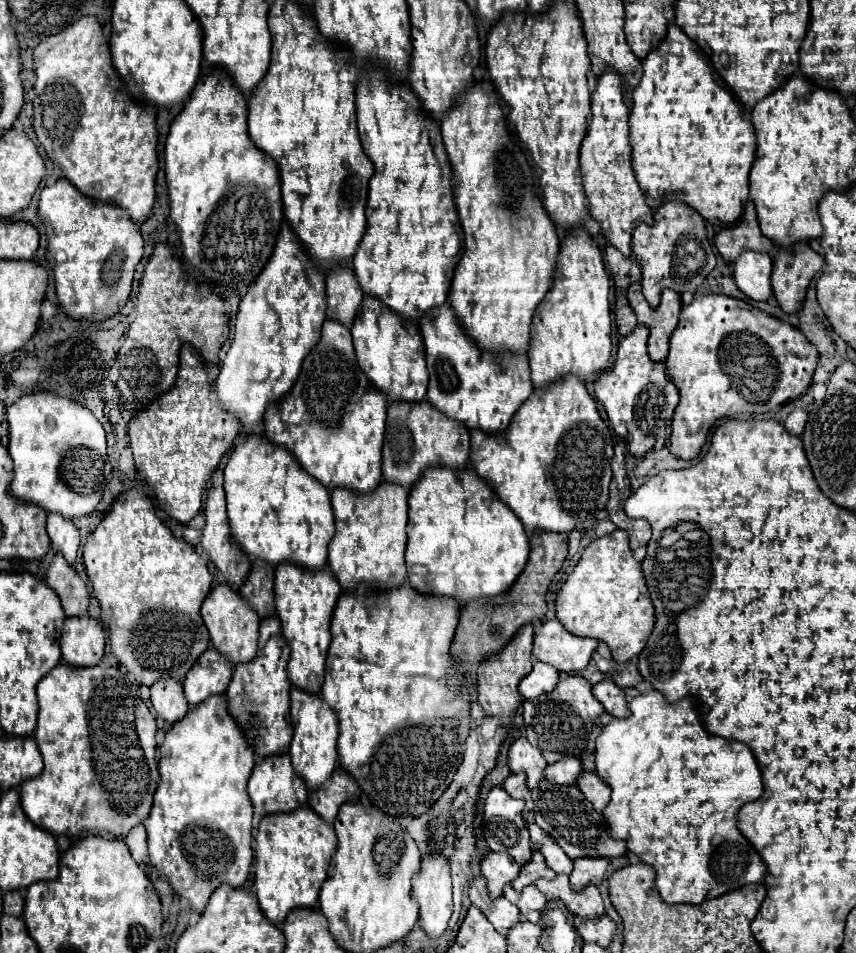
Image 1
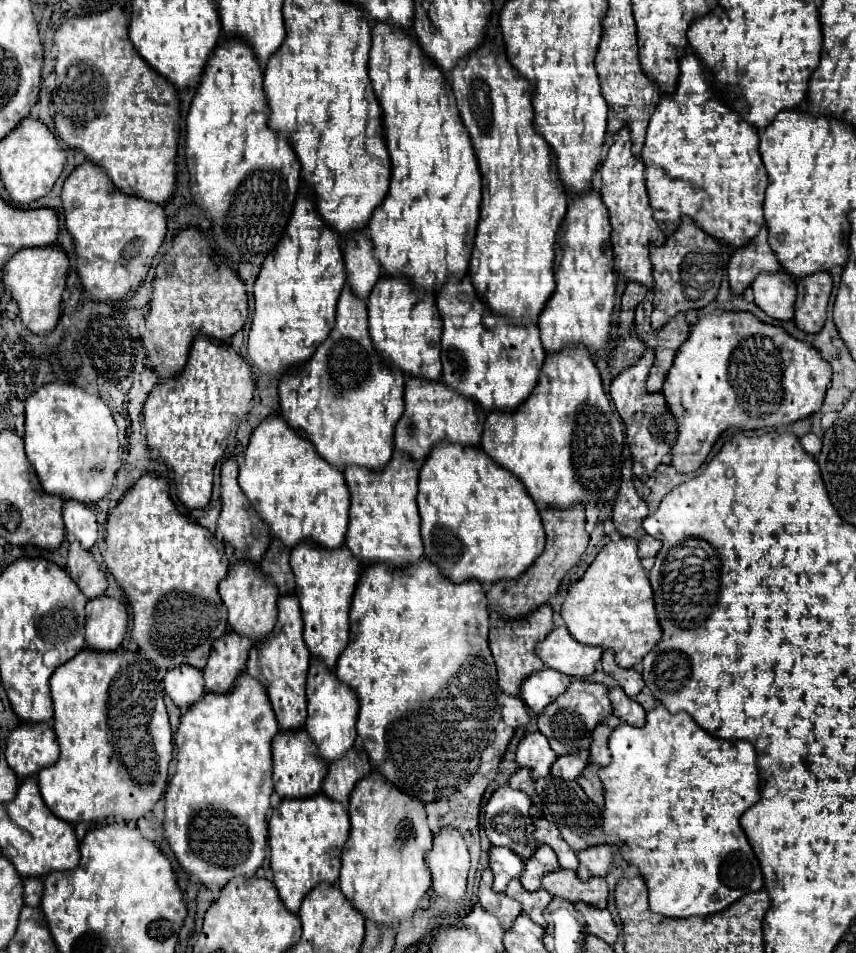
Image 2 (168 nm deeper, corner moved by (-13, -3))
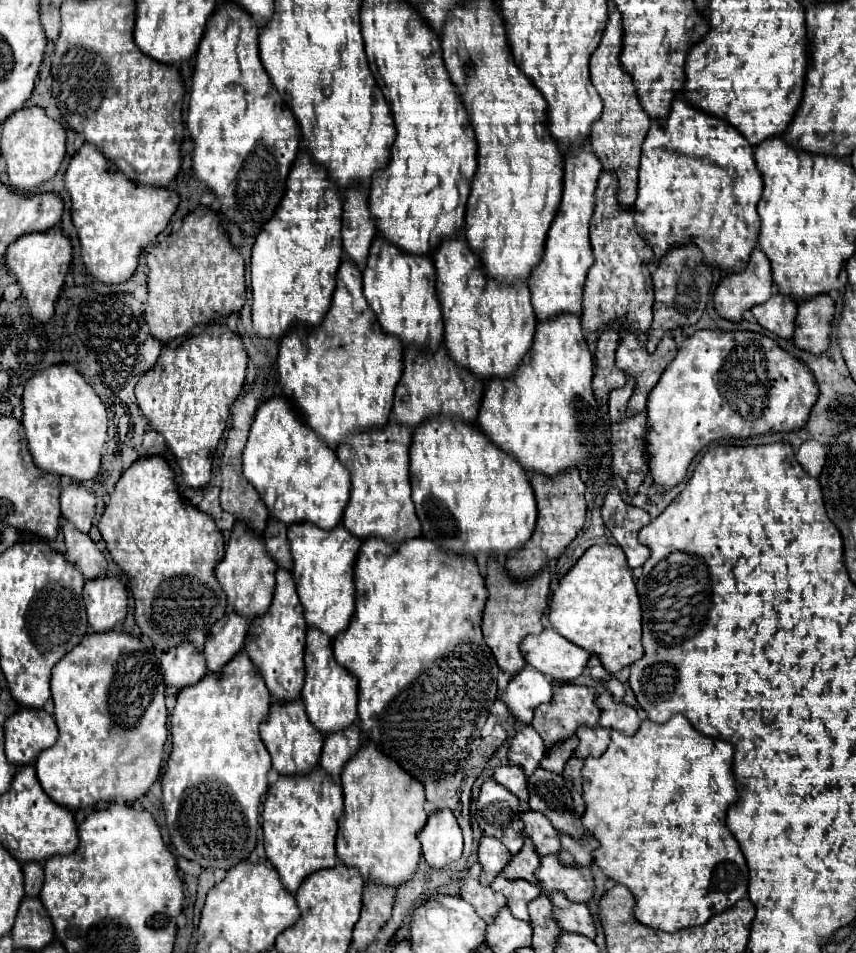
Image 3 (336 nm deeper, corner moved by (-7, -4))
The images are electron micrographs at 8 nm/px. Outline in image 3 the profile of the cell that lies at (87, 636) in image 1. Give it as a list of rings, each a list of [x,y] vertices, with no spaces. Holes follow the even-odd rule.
[[[94,579],[84,585],[88,623],[94,633],[116,631],[126,617],[128,593],[118,579]]]

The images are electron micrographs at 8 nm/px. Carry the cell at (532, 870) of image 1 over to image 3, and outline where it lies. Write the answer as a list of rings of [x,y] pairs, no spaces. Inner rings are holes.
[[[524,837],[524,847],[518,855],[512,857],[512,861],[506,865],[504,869],[504,875],[508,879],[518,879],[522,877],[524,881],[530,881],[530,883],[536,883],[536,877],[534,877],[534,871],[538,869],[540,865],[540,855],[536,853],[534,849],[534,843],[530,841],[530,837]]]

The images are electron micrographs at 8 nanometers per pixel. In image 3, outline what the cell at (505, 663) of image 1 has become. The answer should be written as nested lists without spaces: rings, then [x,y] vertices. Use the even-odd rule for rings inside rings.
[[[488,559],[488,575],[486,575],[486,589],[490,593],[486,609],[484,609],[484,621],[482,621],[482,633],[486,645],[492,649],[496,663],[502,673],[516,675],[524,669],[526,661],[520,653],[520,643],[528,635],[542,633],[542,615],[548,607],[548,595],[550,595],[550,573],[548,569],[542,569],[536,577],[518,583],[508,577],[504,567],[498,559]]]

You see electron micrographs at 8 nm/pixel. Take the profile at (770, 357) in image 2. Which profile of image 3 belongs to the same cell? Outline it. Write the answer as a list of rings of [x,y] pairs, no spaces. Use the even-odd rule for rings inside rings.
[[[704,329],[704,331],[696,331],[694,335],[690,335],[682,347],[678,349],[678,355],[674,357],[674,361],[664,369],[660,381],[656,383],[656,387],[650,391],[648,395],[648,437],[646,437],[646,451],[648,451],[648,465],[650,465],[650,473],[654,477],[654,483],[658,485],[658,491],[670,489],[674,485],[678,485],[684,477],[686,471],[692,463],[692,459],[712,441],[716,439],[730,439],[730,437],[756,437],[756,435],[764,435],[764,433],[776,433],[776,431],[798,431],[804,423],[806,417],[810,415],[810,409],[814,407],[814,401],[818,399],[818,383],[814,381],[814,373],[810,373],[810,369],[806,369],[806,365],[802,365],[796,357],[790,357],[774,339],[762,335],[762,333],[754,333],[754,331],[720,331],[720,329]]]

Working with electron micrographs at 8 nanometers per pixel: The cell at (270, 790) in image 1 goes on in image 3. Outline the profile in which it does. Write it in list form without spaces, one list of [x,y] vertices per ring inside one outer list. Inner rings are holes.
[[[302,699],[282,703],[282,705],[272,703],[268,719],[260,725],[260,737],[272,757],[272,767],[280,775],[294,777],[294,775],[306,775],[316,769],[318,757],[322,753],[324,737],[310,725],[306,711],[304,711],[304,705],[302,705]]]

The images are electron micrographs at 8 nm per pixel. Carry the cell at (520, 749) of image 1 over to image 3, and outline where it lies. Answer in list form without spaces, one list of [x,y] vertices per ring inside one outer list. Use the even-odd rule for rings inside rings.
[[[528,725],[528,727],[520,729],[516,733],[516,737],[512,739],[508,759],[512,765],[520,765],[524,769],[524,773],[530,775],[540,765],[544,753],[546,753],[546,747],[544,747],[542,737],[536,733],[536,729],[532,725]]]

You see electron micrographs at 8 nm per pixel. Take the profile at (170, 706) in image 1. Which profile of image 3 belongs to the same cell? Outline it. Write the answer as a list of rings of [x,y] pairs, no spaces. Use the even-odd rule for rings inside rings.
[[[190,643],[164,651],[160,661],[164,671],[164,683],[168,687],[174,687],[176,691],[196,685],[206,675],[204,655],[196,651]]]

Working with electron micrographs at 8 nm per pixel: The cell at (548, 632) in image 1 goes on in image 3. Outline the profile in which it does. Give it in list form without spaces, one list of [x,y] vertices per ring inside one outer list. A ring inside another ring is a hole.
[[[552,627],[522,641],[520,651],[528,665],[556,681],[572,681],[582,675],[590,653],[564,639]]]

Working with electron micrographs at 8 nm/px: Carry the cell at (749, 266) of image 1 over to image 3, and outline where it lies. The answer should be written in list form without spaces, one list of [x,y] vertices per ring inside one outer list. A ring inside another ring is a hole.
[[[774,293],[766,303],[754,305],[752,313],[762,327],[766,327],[768,331],[782,339],[790,339],[794,333],[796,309],[798,309],[796,299],[782,293]]]

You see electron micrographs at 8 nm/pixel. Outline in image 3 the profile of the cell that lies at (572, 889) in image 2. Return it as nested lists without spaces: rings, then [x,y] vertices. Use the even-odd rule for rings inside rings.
[[[556,855],[540,859],[536,879],[544,891],[562,891],[574,903],[586,903],[594,895],[592,871],[588,867],[564,867]]]

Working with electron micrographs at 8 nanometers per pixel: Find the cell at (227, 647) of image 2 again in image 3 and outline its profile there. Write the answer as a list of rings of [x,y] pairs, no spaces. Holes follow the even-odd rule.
[[[226,613],[212,625],[210,637],[204,645],[208,673],[218,675],[224,669],[224,665],[242,651],[248,625],[250,623],[236,613]]]

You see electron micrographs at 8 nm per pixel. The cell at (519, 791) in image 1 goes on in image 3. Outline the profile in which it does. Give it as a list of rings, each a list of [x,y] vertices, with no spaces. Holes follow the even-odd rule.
[[[504,765],[494,771],[494,779],[512,791],[520,801],[528,801],[528,779],[518,765]]]

